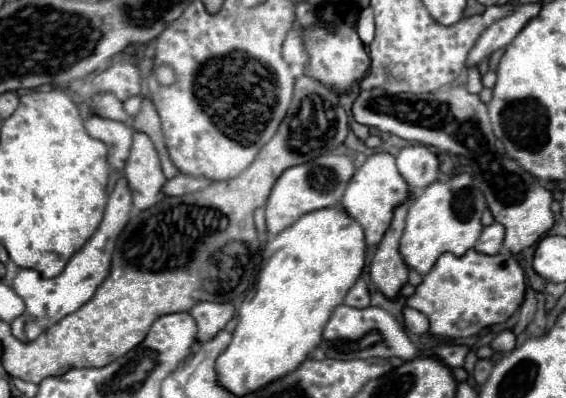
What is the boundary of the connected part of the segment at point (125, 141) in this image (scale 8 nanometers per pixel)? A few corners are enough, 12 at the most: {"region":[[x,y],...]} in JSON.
{"region":[[89,116],[85,130],[107,146],[107,160],[123,170],[133,144],[125,122]]}

